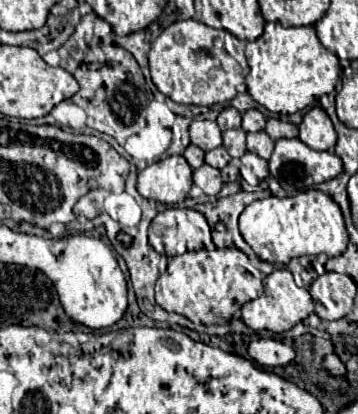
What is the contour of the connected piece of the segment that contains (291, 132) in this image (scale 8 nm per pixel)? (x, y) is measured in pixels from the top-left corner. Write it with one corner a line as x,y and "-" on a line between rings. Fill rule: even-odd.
268,119
266,123
266,129
264,129
274,141
276,139
292,139
292,137
298,137
298,127
292,125
290,121
282,121
282,119

